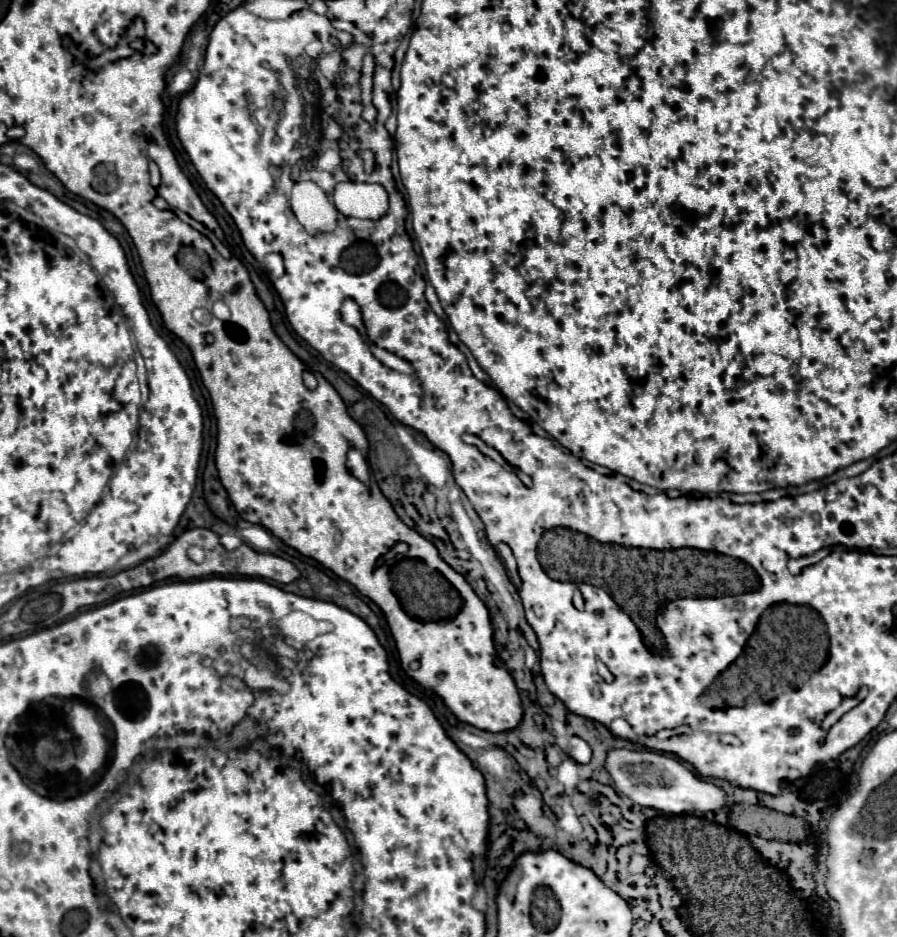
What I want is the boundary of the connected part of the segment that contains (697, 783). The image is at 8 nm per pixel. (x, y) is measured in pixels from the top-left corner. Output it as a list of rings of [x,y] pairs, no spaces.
[[[611,748],[607,752],[605,770],[613,778],[617,790],[629,796],[639,806],[649,806],[665,814],[683,812],[709,812],[725,806],[725,792],[715,784],[699,778],[691,768],[687,768],[677,758],[653,752],[653,750],[627,750]]]

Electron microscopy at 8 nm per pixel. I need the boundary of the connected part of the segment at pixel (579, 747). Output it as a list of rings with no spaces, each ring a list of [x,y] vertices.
[[[573,736],[573,738],[569,738],[567,754],[569,754],[573,760],[577,760],[577,762],[587,764],[587,762],[591,760],[591,746],[589,746],[589,744],[587,744],[583,738]]]

